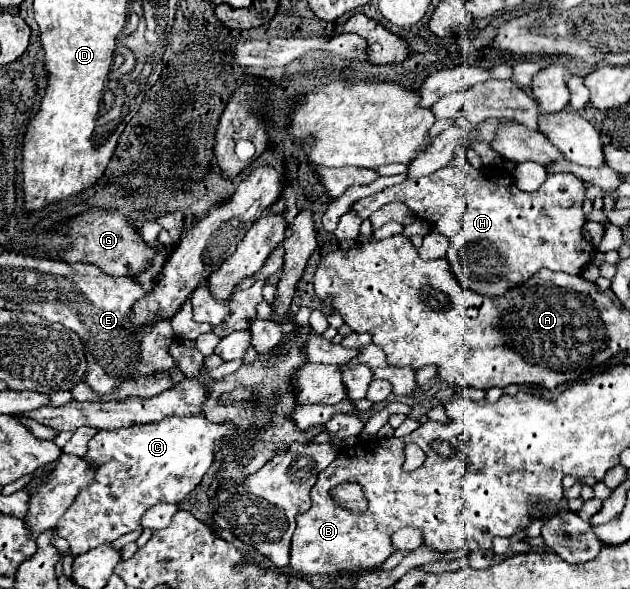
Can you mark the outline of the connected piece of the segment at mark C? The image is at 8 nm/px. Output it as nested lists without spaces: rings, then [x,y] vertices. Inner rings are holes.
[[[204,415],[194,417],[166,417],[158,423],[146,423],[146,425],[130,425],[126,429],[104,429],[98,431],[90,443],[86,459],[98,467],[94,483],[78,493],[72,507],[60,517],[58,521],[58,533],[70,543],[70,551],[74,557],[106,543],[114,541],[124,533],[130,533],[134,529],[142,529],[140,519],[142,515],[158,503],[180,503],[204,477],[204,473],[210,469],[214,459],[214,447],[228,435],[236,431],[236,425],[226,423],[214,423],[208,421]]]

